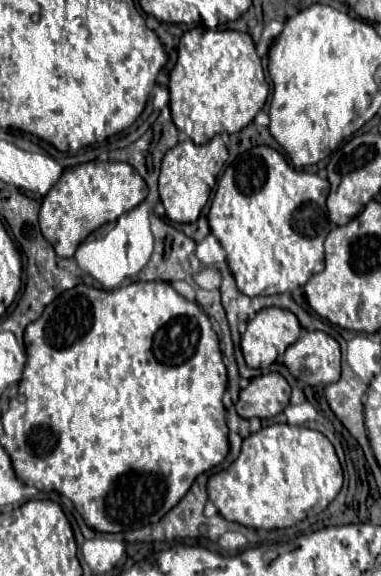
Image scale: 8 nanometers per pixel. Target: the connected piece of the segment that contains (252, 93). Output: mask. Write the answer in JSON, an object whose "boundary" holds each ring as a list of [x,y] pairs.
{"boundary":[[[195,27],[181,37],[179,59],[171,71],[169,91],[171,91],[169,107],[177,129],[185,131],[193,143],[207,143],[211,137],[219,133],[237,133],[245,125],[249,125],[267,101],[269,83],[265,81],[261,59],[255,53],[255,43],[247,33]]]}

